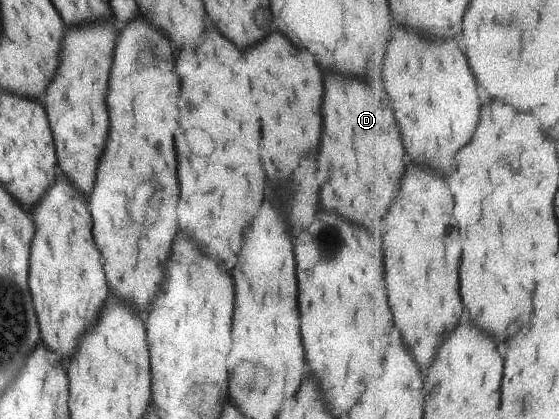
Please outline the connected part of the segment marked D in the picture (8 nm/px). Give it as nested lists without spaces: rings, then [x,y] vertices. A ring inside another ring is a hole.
[[[326,74],[322,77],[322,140],[318,148],[318,164],[316,164],[316,180],[320,184],[320,204],[324,210],[342,216],[362,228],[374,226],[374,222],[384,222],[392,202],[398,198],[402,190],[402,178],[406,174],[406,150],[402,144],[402,136],[398,132],[398,122],[394,116],[394,108],[390,106],[388,94],[384,88],[366,86],[360,80],[346,80],[340,76]]]

